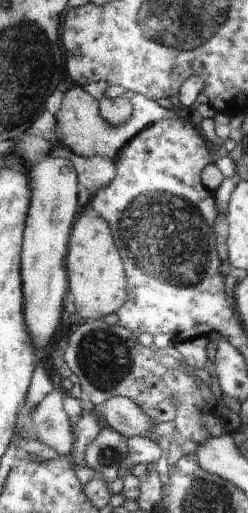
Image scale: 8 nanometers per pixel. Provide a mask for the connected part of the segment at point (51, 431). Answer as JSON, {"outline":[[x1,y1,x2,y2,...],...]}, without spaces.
{"outline":[[53,389,31,413,33,429,41,443,55,449,61,457,73,455,75,449,75,427,65,413,63,401,67,393,61,389]]}

